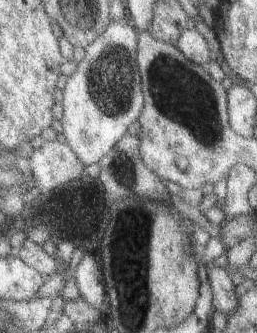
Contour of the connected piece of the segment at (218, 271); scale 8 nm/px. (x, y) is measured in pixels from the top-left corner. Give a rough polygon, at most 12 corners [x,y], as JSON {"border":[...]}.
{"border":[[214,260],[206,268],[213,285],[215,309],[229,317],[241,298],[226,267]]}

